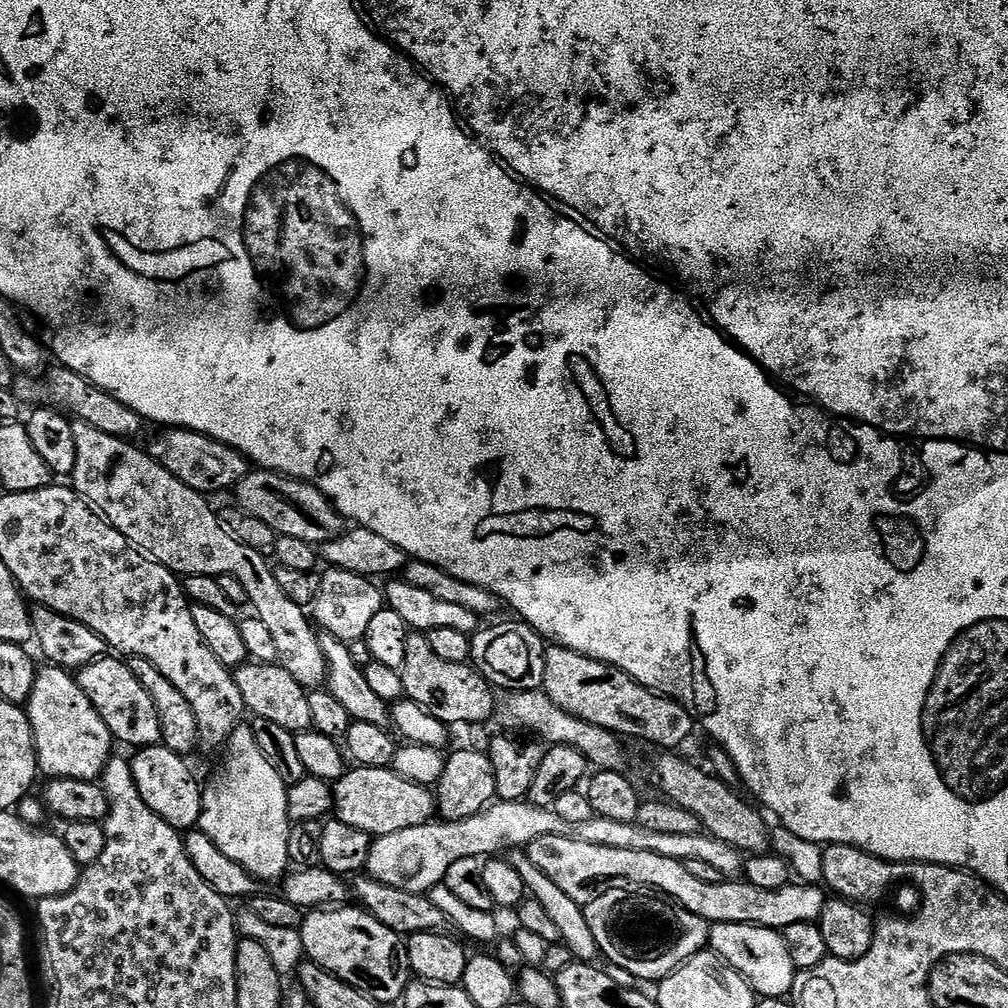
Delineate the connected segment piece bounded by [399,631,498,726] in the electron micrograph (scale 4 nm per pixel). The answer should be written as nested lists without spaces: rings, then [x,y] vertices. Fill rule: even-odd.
[[[409,631],[406,638],[406,662],[400,667],[400,677],[404,687],[404,695],[407,699],[414,701],[422,710],[426,710],[434,718],[438,718],[449,726],[455,724],[484,724],[493,719],[496,711],[497,693],[492,685],[486,682],[481,672],[476,671],[471,663],[459,664],[458,662],[446,662],[434,654],[427,635],[423,632]]]

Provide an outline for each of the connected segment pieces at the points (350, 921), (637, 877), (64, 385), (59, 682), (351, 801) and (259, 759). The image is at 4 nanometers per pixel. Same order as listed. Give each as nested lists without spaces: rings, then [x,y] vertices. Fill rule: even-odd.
[[[336,906],[331,910],[312,910],[304,917],[304,923],[299,931],[304,947],[304,955],[311,963],[319,968],[325,968],[330,974],[334,974],[342,982],[354,986],[362,994],[366,994],[378,1006],[403,1001],[404,991],[413,979],[410,958],[408,957],[408,945],[405,937],[399,936],[394,930],[382,926],[378,918],[364,911],[359,906]]]
[[[572,834],[534,838],[534,842],[526,845],[526,851],[530,862],[534,862],[546,878],[551,878],[581,906],[586,906],[594,896],[600,895],[605,886],[619,882],[674,900],[690,910],[690,914],[698,914],[698,918],[707,920],[709,925],[753,924],[759,928],[783,930],[786,926],[794,926],[794,922],[817,923],[826,903],[825,889],[814,884],[789,882],[782,890],[758,890],[758,886],[747,882],[702,882],[690,874],[685,861],[650,854],[646,850],[614,850],[614,846],[594,846],[590,842],[577,840]]]
[[[60,366],[57,369],[57,372],[49,374],[48,384],[35,384],[32,381],[35,379],[28,374],[17,375],[14,383],[16,399],[21,402],[27,402],[27,400],[32,399],[40,400],[36,402],[50,401],[51,407],[67,414],[69,417],[85,420],[90,426],[102,430],[102,434],[117,436],[120,440],[131,441],[136,438],[132,436],[138,435],[146,427],[144,417],[139,416],[134,410],[130,410],[130,406],[118,402],[116,396],[111,396],[109,392],[95,388],[94,385],[88,383],[86,378],[74,374],[68,368]]]
[[[44,666],[36,673],[34,690],[26,705],[32,737],[36,743],[36,762],[48,778],[101,779],[113,755],[114,741],[106,722],[94,710],[90,698],[82,694],[75,675],[55,666]]]
[[[349,767],[345,771],[344,777],[335,781],[331,791],[335,819],[340,820],[346,826],[354,826],[354,830],[362,830],[374,838],[395,834],[397,830],[410,830],[410,826],[422,826],[429,823],[437,815],[433,789],[427,784],[410,782],[393,772],[391,768]]]
[[[241,722],[234,730],[234,734],[230,734],[220,758],[216,773],[209,778],[208,784],[206,780],[202,788],[199,831],[204,832],[206,838],[210,838],[210,842],[214,842],[214,846],[218,846],[218,850],[222,850],[226,858],[230,858],[230,862],[238,862],[238,866],[242,866],[242,870],[249,872],[258,882],[276,879],[279,881],[290,868],[288,858],[290,821],[287,808],[289,785],[284,784],[282,778],[278,778],[278,770],[274,770],[266,754],[262,754],[258,741],[254,738],[254,730],[247,723]]]

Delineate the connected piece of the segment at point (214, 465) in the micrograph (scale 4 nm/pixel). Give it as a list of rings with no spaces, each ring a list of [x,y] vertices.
[[[165,427],[149,444],[146,444],[146,451],[154,462],[158,462],[178,482],[190,486],[190,490],[201,494],[208,492],[231,493],[246,478],[250,471],[250,461],[238,449],[232,448],[229,444],[218,442],[209,436],[203,436],[201,432],[192,432],[189,428]]]

